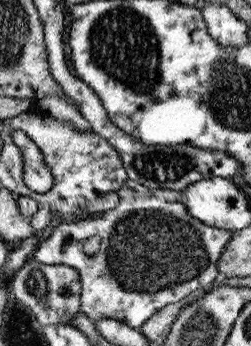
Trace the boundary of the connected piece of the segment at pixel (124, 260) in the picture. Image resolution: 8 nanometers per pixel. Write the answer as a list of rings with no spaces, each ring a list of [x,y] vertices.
[[[154,194],[149,197],[133,198],[133,200],[121,199],[117,206],[110,208],[104,212],[94,213],[86,218],[81,218],[75,222],[59,223],[58,226],[53,226],[47,237],[36,247],[32,253],[32,257],[41,264],[65,264],[75,268],[81,274],[81,306],[80,310],[85,312],[85,315],[92,321],[109,318],[124,323],[126,326],[132,327],[135,330],[140,330],[141,326],[159,310],[165,306],[179,302],[187,297],[189,293],[194,293],[204,289],[207,285],[221,277],[218,271],[218,260],[221,258],[221,252],[225,250],[226,244],[231,240],[232,231],[222,228],[210,227],[203,224],[201,221],[189,215],[187,207],[182,202],[165,201],[162,197],[156,197]]]

